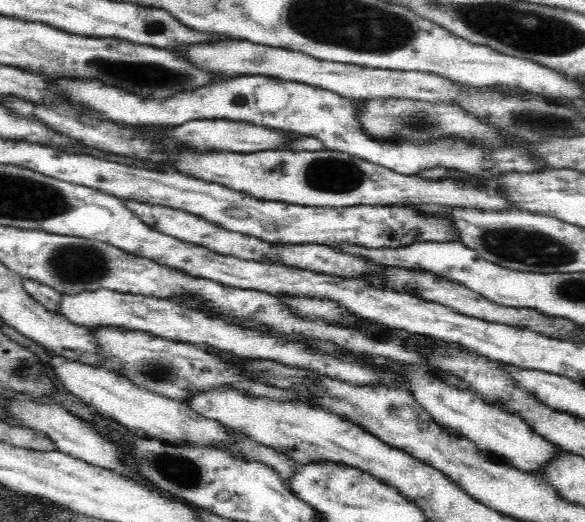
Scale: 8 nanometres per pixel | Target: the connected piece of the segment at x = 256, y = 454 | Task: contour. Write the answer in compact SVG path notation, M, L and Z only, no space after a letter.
M57 354L53 355L47 365L52 370L55 379L59 380L69 392L79 396L83 403L93 406L99 414L113 418L124 427L133 428L151 439L159 439L174 445L191 445L199 449L219 447L219 449L231 451L231 457L243 457L247 463L259 461L275 470L287 488L294 474L303 466L282 452L277 452L266 444L255 442L242 432L227 429L219 421L201 416L187 403L168 399L154 392L143 391L142 388L135 387L131 381L127 381L115 372L107 371L102 366L71 362Z

